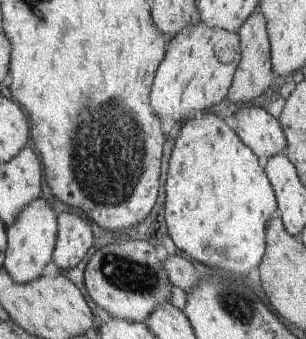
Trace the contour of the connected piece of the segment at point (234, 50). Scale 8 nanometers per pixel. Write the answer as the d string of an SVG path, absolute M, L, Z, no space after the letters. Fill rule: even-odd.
M201 21L197 26L189 26L180 31L176 37L169 40L168 51L160 69L157 70L156 78L150 95L152 106L163 122L185 121L189 115L197 110L210 109L212 105L221 103L227 98L236 77L237 68L242 58L242 45L240 35L221 28L212 28Z

